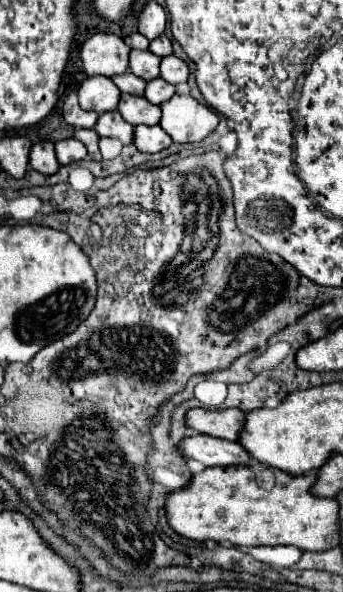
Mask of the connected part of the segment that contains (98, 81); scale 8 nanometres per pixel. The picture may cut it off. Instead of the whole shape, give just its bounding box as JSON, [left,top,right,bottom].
[77,75,121,113]

